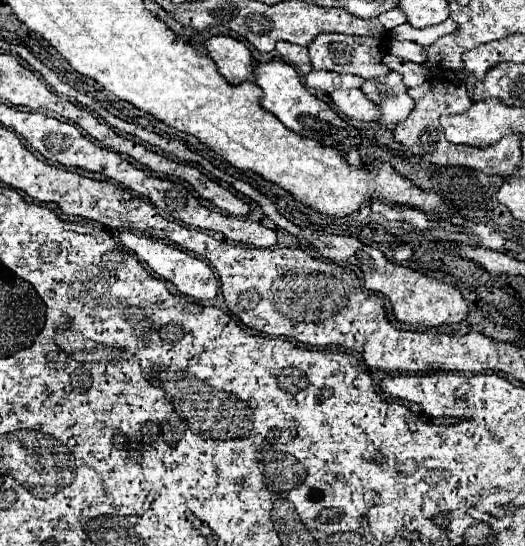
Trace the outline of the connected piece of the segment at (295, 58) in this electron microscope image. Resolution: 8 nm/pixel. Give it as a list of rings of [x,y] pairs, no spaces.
[[[277,42],[275,50],[277,50],[277,54],[279,54],[283,60],[291,62],[301,74],[307,74],[307,72],[309,72],[311,64],[309,64],[309,52],[307,52],[305,46],[291,44],[291,42]]]

